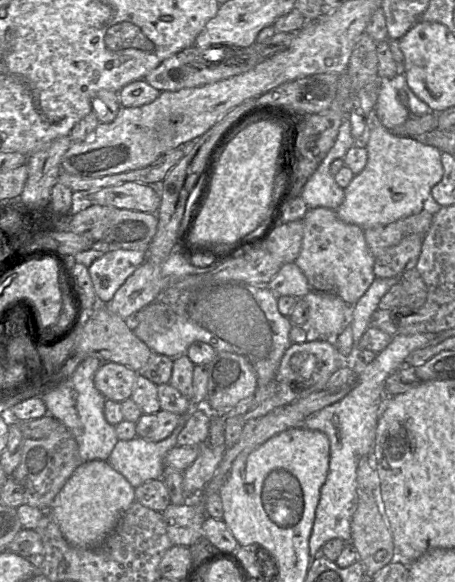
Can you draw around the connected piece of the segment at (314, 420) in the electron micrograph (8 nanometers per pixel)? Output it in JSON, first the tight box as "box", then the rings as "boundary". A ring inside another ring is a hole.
{"box":[301,278,438,559],"boundary":[[[375,278],[363,296],[352,305],[353,348],[348,357],[344,358],[344,366],[349,367],[354,372],[354,387],[340,401],[310,415],[301,425],[309,430],[323,432],[330,441],[329,471],[321,488],[315,521],[309,539],[312,559],[321,555],[322,547],[331,539],[339,538],[344,542],[351,541],[351,521],[359,499],[358,463],[363,457],[371,457],[373,452],[377,423],[383,408],[384,384],[389,376],[404,365],[404,361],[410,353],[426,347],[438,335],[431,333],[396,334],[391,343],[379,352],[372,362],[366,363],[359,357],[359,341],[370,326],[373,313],[378,310],[383,295],[399,282],[399,278]]]}

